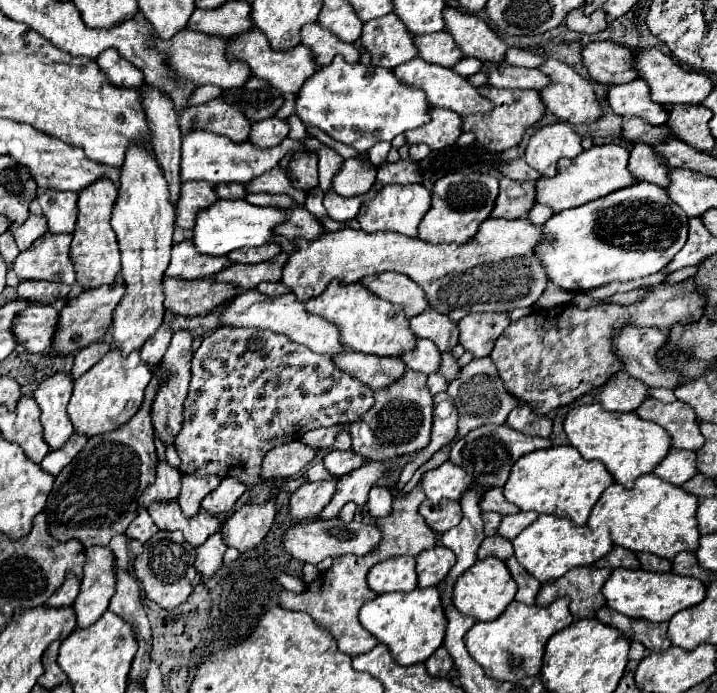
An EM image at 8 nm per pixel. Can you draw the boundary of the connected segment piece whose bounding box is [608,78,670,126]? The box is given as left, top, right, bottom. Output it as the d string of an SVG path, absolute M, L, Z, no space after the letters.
M642 78L628 84L610 86L608 102L612 110L620 114L624 120L632 116L640 116L652 122L654 126L660 126L660 124L666 124L670 118L668 108L664 108L662 104L656 104L650 98L650 86Z

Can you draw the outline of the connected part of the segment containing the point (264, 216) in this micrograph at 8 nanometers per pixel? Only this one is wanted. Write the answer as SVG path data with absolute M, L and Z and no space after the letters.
M218 200L198 214L194 226L194 246L196 250L212 256L224 256L242 246L262 246L274 242L274 228L282 222L286 222L286 212L280 208L254 206L246 200Z

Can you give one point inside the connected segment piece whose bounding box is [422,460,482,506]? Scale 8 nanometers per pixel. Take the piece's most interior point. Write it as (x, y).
(447, 482)

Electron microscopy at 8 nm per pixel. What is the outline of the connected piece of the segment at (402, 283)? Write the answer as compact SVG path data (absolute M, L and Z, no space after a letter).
M382 272L382 274L362 278L360 284L392 304L404 306L406 318L414 318L428 308L428 300L426 300L422 288L404 274Z

